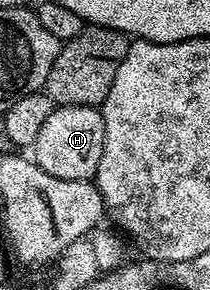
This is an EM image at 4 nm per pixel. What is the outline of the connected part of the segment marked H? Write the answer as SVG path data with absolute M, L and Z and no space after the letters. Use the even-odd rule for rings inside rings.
M56 107L45 120L37 134L37 142L31 147L36 164L47 174L65 181L81 181L94 177L104 149L104 118L100 109L85 107Z

